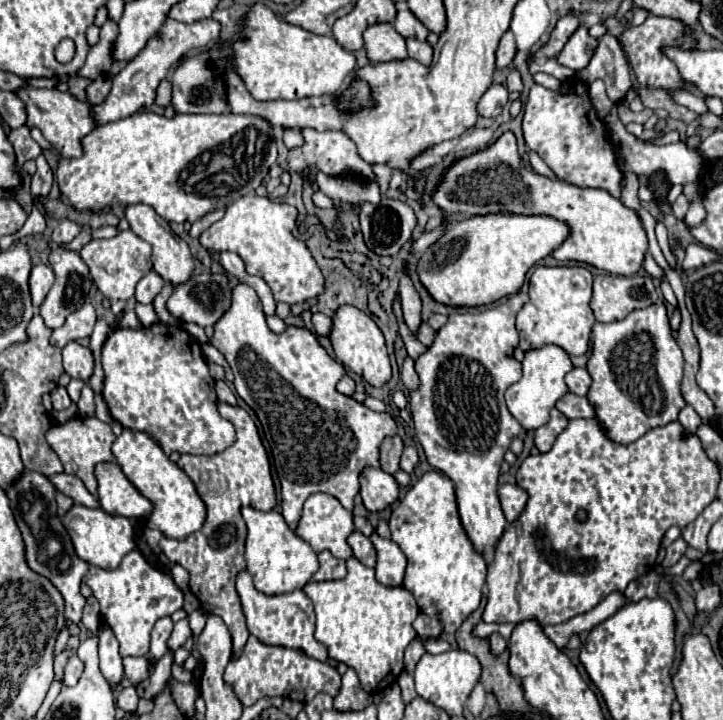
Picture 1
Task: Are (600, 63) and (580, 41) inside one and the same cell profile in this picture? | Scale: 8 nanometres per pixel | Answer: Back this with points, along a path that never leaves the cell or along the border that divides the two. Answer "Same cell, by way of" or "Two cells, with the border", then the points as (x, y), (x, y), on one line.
Two cells, with the border (577, 74), (581, 73), (589, 65), (589, 62), (591, 61), (591, 58), (593, 57), (593, 54), (595, 53), (597, 46), (599, 45), (599, 39)

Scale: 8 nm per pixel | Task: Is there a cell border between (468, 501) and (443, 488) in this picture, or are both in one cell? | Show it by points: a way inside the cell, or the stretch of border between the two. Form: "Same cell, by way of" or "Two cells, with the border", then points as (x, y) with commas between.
Two cells, with the border (434, 469), (442, 472), (454, 482), (456, 501), (463, 528), (466, 530), (467, 536), (473, 543), (475, 550), (482, 554)

